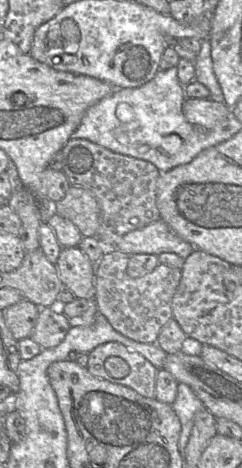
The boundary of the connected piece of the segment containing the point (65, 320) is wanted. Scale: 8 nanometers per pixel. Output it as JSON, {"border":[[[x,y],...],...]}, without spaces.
{"border":[[[43,307],[30,338],[43,349],[53,348],[64,340],[72,324],[73,321],[61,312],[60,307]]]}

